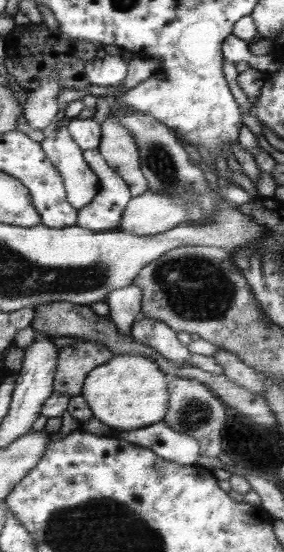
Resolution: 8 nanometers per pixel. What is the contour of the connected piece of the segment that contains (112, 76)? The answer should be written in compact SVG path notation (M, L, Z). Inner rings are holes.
M99 54L85 63L85 77L90 85L120 85L127 73L127 61L121 55L108 56Z

